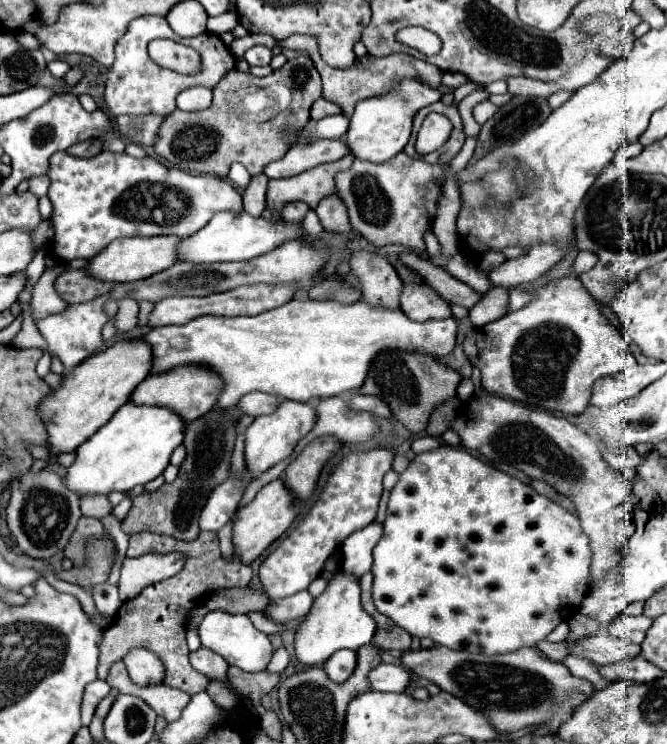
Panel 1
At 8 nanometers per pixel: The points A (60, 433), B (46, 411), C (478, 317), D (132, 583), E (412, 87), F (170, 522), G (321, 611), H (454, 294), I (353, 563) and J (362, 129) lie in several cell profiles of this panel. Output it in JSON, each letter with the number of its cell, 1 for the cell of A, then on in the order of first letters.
{"A":1,"B":1,"C":2,"D":3,"E":4,"F":5,"G":6,"H":7,"I":8,"J":4}

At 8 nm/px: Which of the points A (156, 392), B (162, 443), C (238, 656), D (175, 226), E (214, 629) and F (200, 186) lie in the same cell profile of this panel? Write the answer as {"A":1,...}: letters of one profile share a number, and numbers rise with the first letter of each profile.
{"A":1,"B":2,"C":3,"D":4,"E":3,"F":4}

